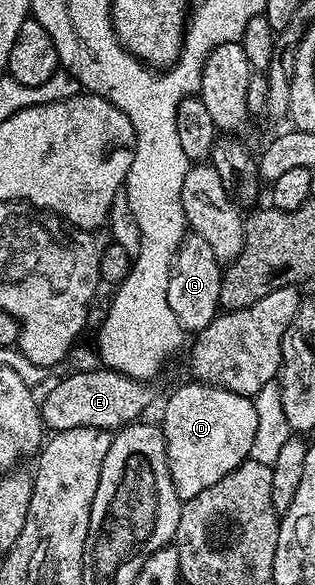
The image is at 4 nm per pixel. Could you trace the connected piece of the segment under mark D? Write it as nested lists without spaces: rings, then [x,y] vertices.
[[[189,384],[167,399],[160,418],[172,483],[183,503],[240,467],[249,458],[252,439],[256,439],[256,407],[251,398],[224,387]]]

